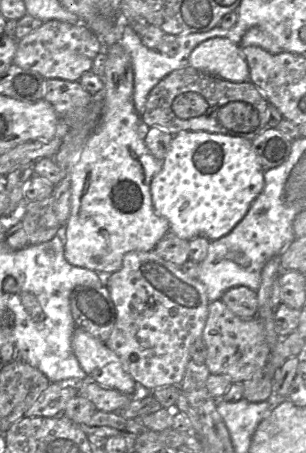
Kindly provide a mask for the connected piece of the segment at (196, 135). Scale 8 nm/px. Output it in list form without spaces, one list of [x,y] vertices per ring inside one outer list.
[[[180,131],[173,135],[161,169],[151,180],[154,210],[169,222],[170,231],[179,238],[188,241],[196,237],[205,237],[210,241],[219,239],[231,232],[243,219],[261,193],[264,171],[251,140],[206,131]]]

